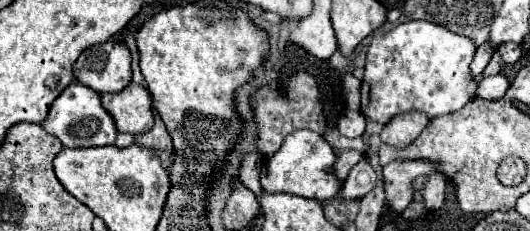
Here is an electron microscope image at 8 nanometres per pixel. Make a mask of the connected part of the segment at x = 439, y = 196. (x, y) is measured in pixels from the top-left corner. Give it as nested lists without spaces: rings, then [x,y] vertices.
[[[434,171],[428,175],[428,183],[422,189],[426,209],[440,209],[440,205],[444,201],[444,187],[446,187],[446,179],[442,173]]]

